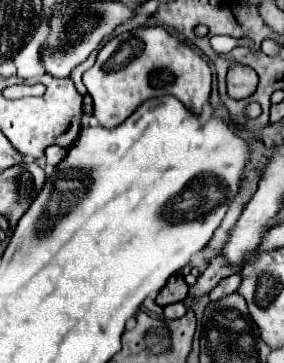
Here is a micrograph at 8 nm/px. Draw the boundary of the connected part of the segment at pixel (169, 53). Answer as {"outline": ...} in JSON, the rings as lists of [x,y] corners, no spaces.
{"outline":[[[137,27],[111,39],[97,55],[95,65],[83,75],[93,97],[93,117],[101,127],[121,125],[143,101],[161,95],[177,97],[191,113],[201,115],[211,95],[211,69],[203,55],[169,35],[163,27]]]}

